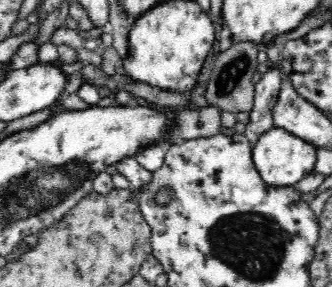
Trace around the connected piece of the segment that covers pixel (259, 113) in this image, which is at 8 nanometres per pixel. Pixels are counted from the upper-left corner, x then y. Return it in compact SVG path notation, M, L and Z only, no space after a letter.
M273 65L262 74L262 78L255 84L255 96L253 99L253 108L248 112L248 125L244 136L250 140L253 145L258 138L275 128L274 107L278 101L280 93L280 68Z

